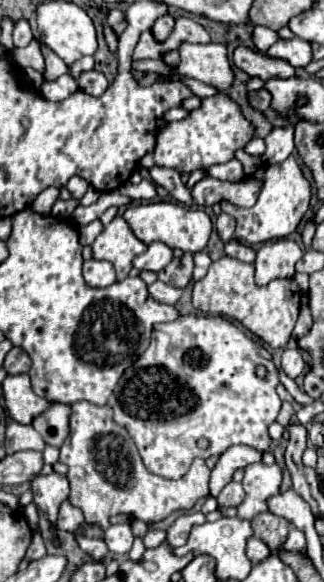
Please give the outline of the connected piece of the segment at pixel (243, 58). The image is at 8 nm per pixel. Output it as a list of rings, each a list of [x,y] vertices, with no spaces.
[[[238,46],[234,50],[232,62],[246,72],[248,76],[260,76],[262,80],[266,78],[274,78],[274,74],[278,74],[280,78],[290,78],[294,76],[294,68],[286,62],[286,60],[278,60],[278,58],[270,58],[264,52],[258,52],[254,48],[246,48],[246,46]]]

